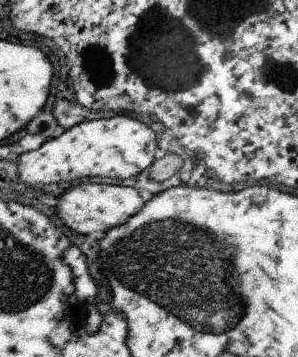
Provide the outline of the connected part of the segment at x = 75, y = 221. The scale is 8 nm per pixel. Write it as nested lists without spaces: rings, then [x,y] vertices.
[[[80,183],[68,187],[57,198],[56,213],[62,223],[76,233],[88,233],[93,237],[99,236],[102,231],[107,233],[108,230],[127,222],[146,205],[136,189],[106,183]]]

